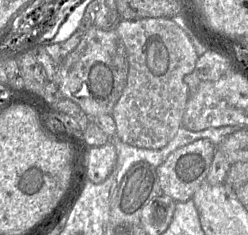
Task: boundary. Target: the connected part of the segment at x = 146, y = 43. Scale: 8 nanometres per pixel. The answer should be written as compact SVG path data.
M171 18L121 20L115 31L125 47L128 61L126 86L112 112L116 123L116 137L131 146L161 149L175 137L182 126L189 99L189 89L184 78L194 71L199 57L188 35Z

